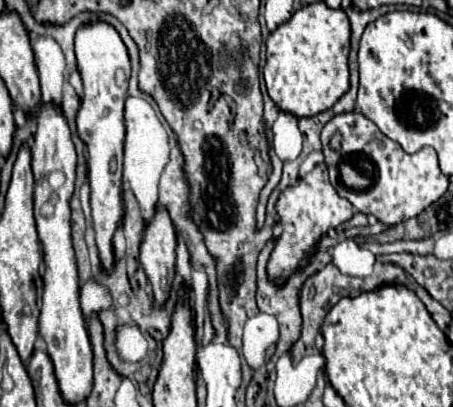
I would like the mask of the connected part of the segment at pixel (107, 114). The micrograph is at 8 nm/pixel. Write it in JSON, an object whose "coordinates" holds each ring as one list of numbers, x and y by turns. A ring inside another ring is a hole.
{"coordinates":[[89,23,85,27,81,27,75,35,75,53,77,53,77,67,79,67,79,75,83,79,83,87,85,87,85,97,81,101,81,109,79,109,79,115,77,115,77,129,79,129,79,137,85,141,87,145,87,151,89,151,89,183,91,183,91,221,93,221,93,229,95,229,95,243,97,243,97,249,99,249,99,259,101,259,101,265,105,269,109,269,113,265,113,233,117,229,117,221,123,217,123,199,121,199,121,171,123,171,123,139,125,139,125,123,123,123,123,103,127,99,127,83,129,83,129,75,131,75,131,63,129,63,129,55,127,55,127,49,119,37,119,33,107,25,107,23],[111,161,117,163,115,169,111,169]]}

